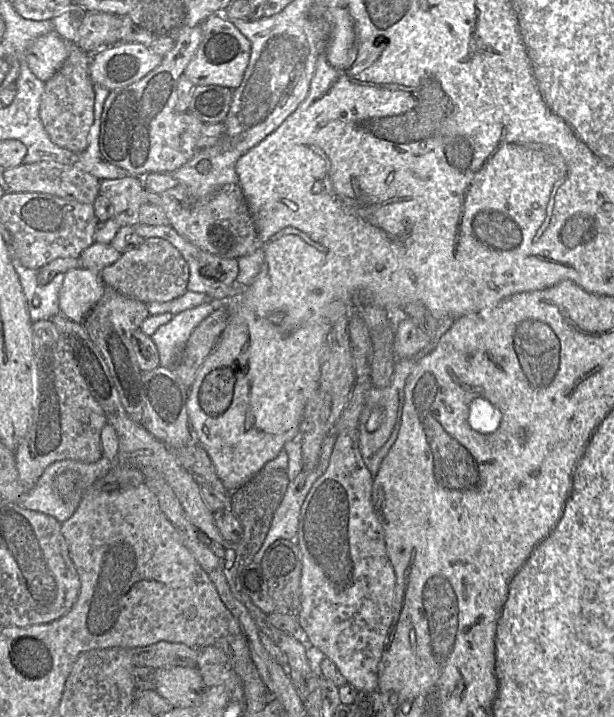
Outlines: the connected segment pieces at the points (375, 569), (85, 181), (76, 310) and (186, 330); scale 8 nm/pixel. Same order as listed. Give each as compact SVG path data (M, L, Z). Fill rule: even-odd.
M353 429L347 432L336 430L336 441L331 453L329 465L311 487L301 507L296 543L299 546L302 557L301 575L301 608L297 615L297 621L305 632L308 646L317 655L329 658L337 667L347 683L356 691L374 692L378 690L378 665L385 647L388 632L390 630L395 613L395 589L396 576L389 559L384 538L383 527L378 519L372 503L373 476L363 461L359 450L359 430Z
M43 160L32 164L24 164L3 170L3 177L8 192L41 193L59 198L93 204L99 193L100 180L74 166L61 164L51 160Z
M85 268L72 269L66 273L59 291L60 312L71 321L83 322L104 290L104 282L97 273Z
M211 300L182 311L160 326L151 336L159 353L159 366L172 368L177 355L183 351L194 329L212 312Z

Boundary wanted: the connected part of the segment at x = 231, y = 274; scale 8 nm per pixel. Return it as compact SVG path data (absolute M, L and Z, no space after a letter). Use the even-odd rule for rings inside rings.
M138 223L135 232L143 239L158 237L175 246L189 265L187 291L208 294L220 286L235 283L238 275L238 259L220 258L206 252L184 237L170 224L145 225Z

